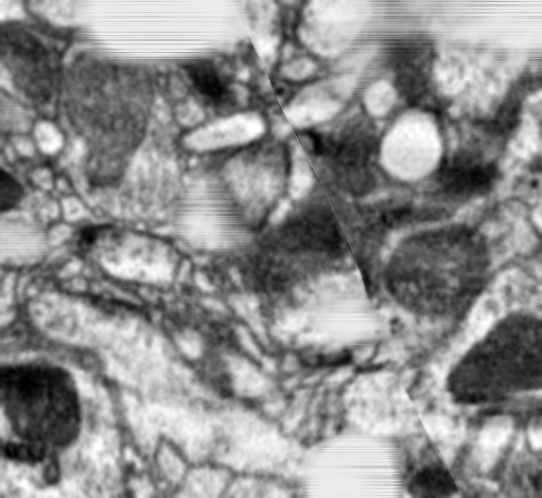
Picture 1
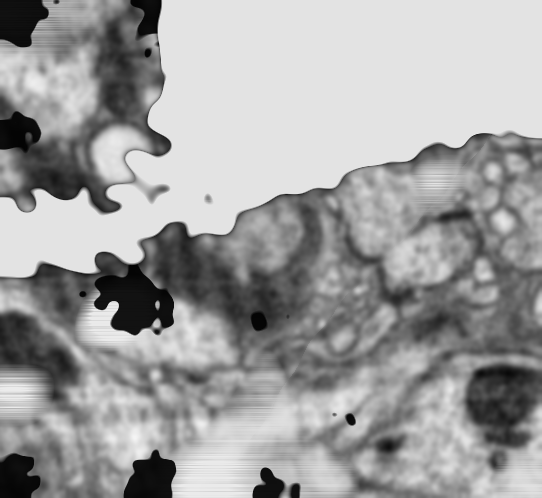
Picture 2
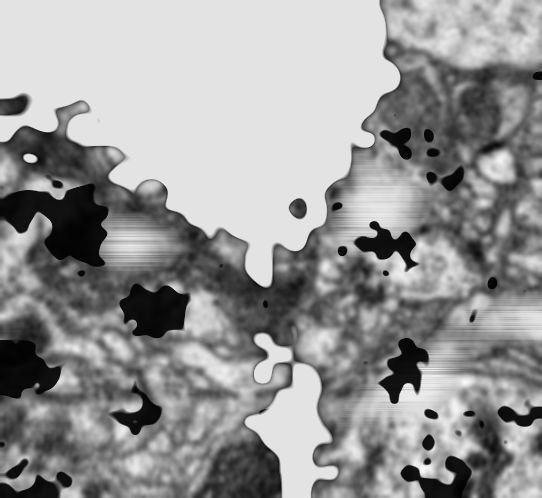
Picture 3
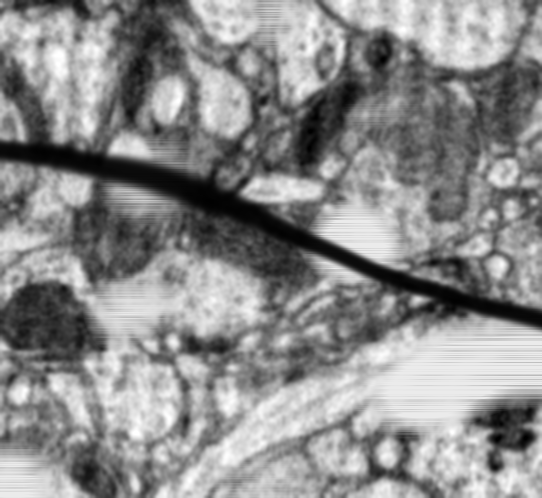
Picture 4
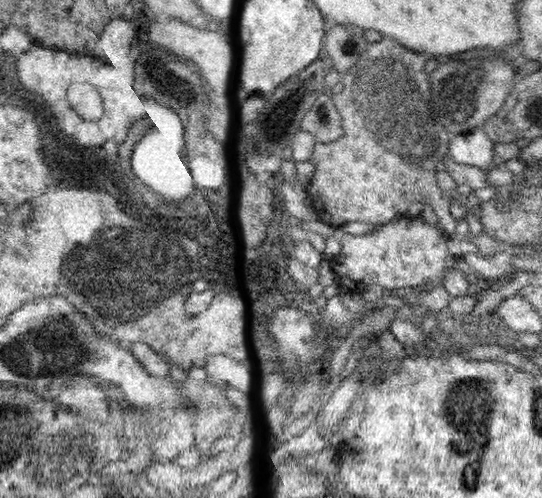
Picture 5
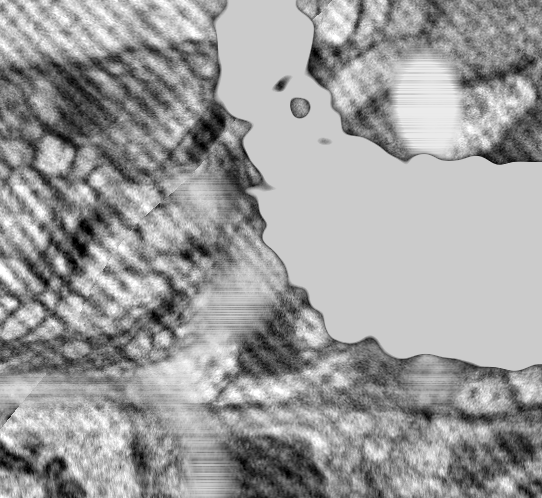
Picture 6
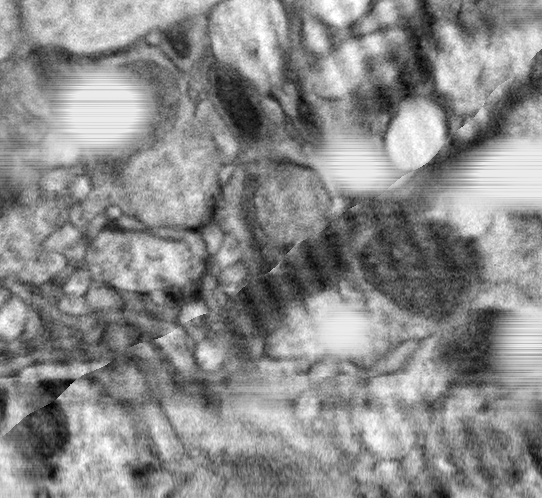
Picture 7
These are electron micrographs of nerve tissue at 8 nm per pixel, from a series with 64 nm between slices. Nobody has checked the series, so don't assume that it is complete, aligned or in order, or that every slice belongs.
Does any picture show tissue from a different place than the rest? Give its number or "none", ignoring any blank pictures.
none

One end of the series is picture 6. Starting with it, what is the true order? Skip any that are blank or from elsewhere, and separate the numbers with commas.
6, 3, 5, 7, 2, 4, 1

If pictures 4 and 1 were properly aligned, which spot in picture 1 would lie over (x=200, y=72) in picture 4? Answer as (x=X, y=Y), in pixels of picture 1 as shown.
(x=356, y=79)

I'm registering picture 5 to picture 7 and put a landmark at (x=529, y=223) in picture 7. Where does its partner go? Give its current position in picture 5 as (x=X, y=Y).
(x=20, y=227)

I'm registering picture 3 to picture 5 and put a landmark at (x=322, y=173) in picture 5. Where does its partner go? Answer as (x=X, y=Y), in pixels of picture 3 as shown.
(x=347, y=186)

